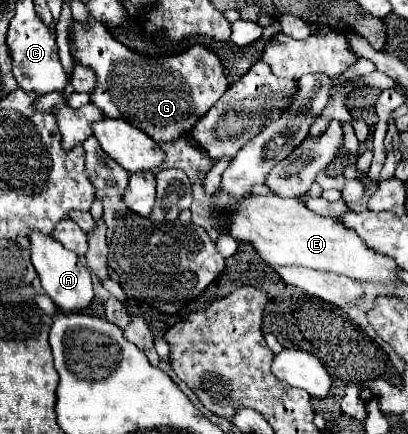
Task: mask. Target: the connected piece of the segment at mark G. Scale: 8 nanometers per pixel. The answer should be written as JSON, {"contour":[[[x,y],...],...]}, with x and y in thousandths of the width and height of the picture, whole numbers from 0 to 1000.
{"contour":[[[228,37],[208,51],[174,46],[169,55],[174,129],[233,166],[233,203],[218,217],[223,235],[262,272],[297,272],[346,295],[385,332],[424,327],[463,304],[493,267],[561,207],[556,171],[547,166],[542,134],[478,101],[429,129],[360,129],[316,115],[287,97],[252,55]]]}

